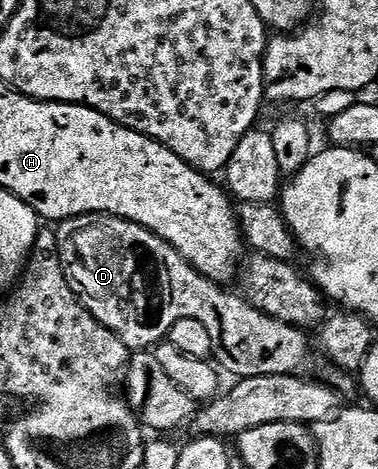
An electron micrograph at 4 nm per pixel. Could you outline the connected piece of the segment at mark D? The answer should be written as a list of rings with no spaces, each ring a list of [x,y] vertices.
[[[92,214],[89,216],[75,216],[71,220],[62,221],[58,225],[57,235],[59,238],[59,257],[63,263],[63,267],[67,269],[67,281],[71,284],[71,289],[75,291],[75,295],[78,296],[80,302],[83,303],[83,309],[94,320],[101,322],[101,326],[109,329],[128,350],[154,349],[160,342],[166,341],[169,330],[173,330],[173,326],[177,326],[177,322],[181,322],[181,318],[197,318],[197,322],[201,322],[204,324],[205,330],[209,330],[209,338],[213,338],[211,355],[214,363],[224,373],[226,373],[225,371],[232,372],[235,378],[248,380],[249,378],[257,378],[258,376],[294,376],[302,373],[300,371],[306,366],[308,333],[304,329],[294,328],[285,322],[274,320],[272,316],[266,316],[264,312],[258,312],[252,304],[247,303],[242,295],[230,296],[227,290],[224,290],[220,285],[214,284],[206,276],[200,275],[190,264],[185,263],[171,244],[166,244],[160,236],[153,234],[148,228],[143,228],[139,224],[133,223],[132,220],[122,220],[119,216]]]

